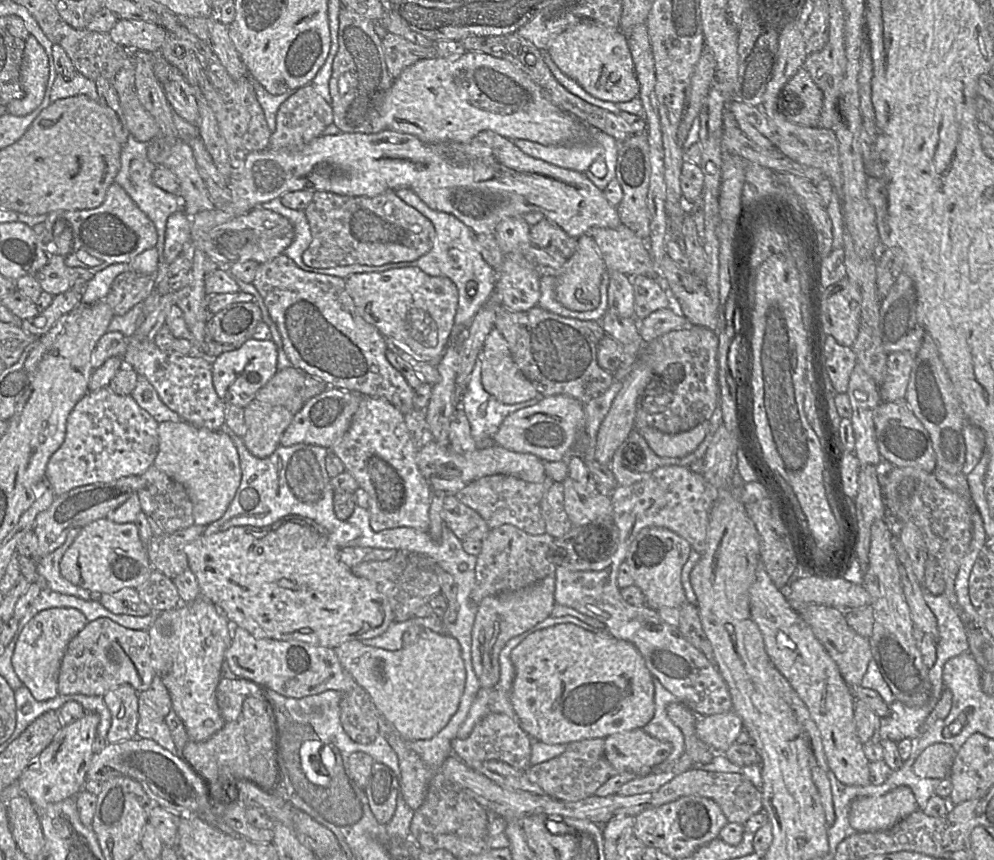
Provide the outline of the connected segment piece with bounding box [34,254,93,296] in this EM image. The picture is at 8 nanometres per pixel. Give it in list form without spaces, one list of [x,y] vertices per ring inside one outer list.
[[[49,255],[48,262],[34,276],[43,292],[56,296],[73,288],[78,279],[89,280],[93,273],[65,264],[66,255]]]

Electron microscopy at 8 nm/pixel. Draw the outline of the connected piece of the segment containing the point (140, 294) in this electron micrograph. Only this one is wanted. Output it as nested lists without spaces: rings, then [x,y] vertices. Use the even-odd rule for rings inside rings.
[[[125,271],[113,281],[108,294],[104,297],[115,316],[123,316],[133,306],[143,302],[155,291],[154,275],[144,275],[135,271]]]

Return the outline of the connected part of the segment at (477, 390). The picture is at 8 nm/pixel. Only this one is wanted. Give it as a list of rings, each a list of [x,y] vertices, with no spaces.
[[[479,357],[460,400],[459,407],[467,417],[471,435],[478,448],[495,445],[495,435],[504,419],[511,413],[535,405],[544,395],[517,404],[504,404],[491,396],[481,383],[481,362]]]

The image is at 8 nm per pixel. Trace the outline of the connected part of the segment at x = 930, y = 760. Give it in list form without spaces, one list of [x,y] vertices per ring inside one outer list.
[[[946,743],[928,746],[915,760],[914,773],[920,778],[946,778],[957,752]]]

